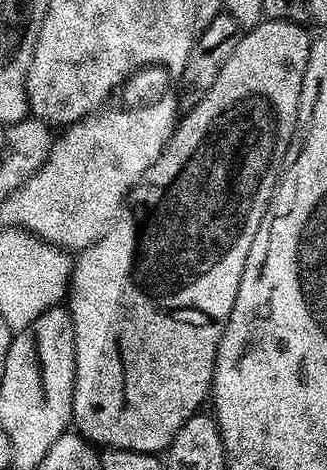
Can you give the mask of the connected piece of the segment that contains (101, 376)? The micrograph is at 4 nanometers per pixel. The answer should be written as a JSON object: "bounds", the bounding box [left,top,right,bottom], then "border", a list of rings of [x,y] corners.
{"bounds":[67,19,311,454],"border":[[[262,19],[261,23],[248,29],[237,41],[235,50],[227,62],[223,62],[223,70],[219,70],[219,78],[215,78],[215,86],[207,90],[207,94],[178,123],[173,137],[165,145],[161,157],[147,169],[144,182],[136,184],[125,198],[117,217],[90,248],[80,249],[79,255],[73,260],[73,273],[69,275],[69,291],[67,307],[71,314],[71,322],[75,330],[75,390],[73,391],[73,423],[72,427],[84,436],[90,444],[105,450],[122,448],[128,452],[152,452],[161,454],[168,449],[169,443],[175,438],[179,426],[187,418],[198,415],[202,411],[201,403],[208,401],[213,387],[213,367],[219,350],[219,342],[223,338],[225,323],[229,320],[231,306],[235,306],[235,294],[239,294],[239,282],[243,278],[243,266],[247,266],[247,254],[251,246],[257,243],[257,232],[265,223],[265,214],[270,211],[273,190],[277,186],[279,173],[282,171],[281,159],[289,148],[289,139],[293,131],[298,131],[299,98],[303,86],[303,74],[309,61],[309,45],[311,36],[301,29],[300,23],[292,20]]]}

